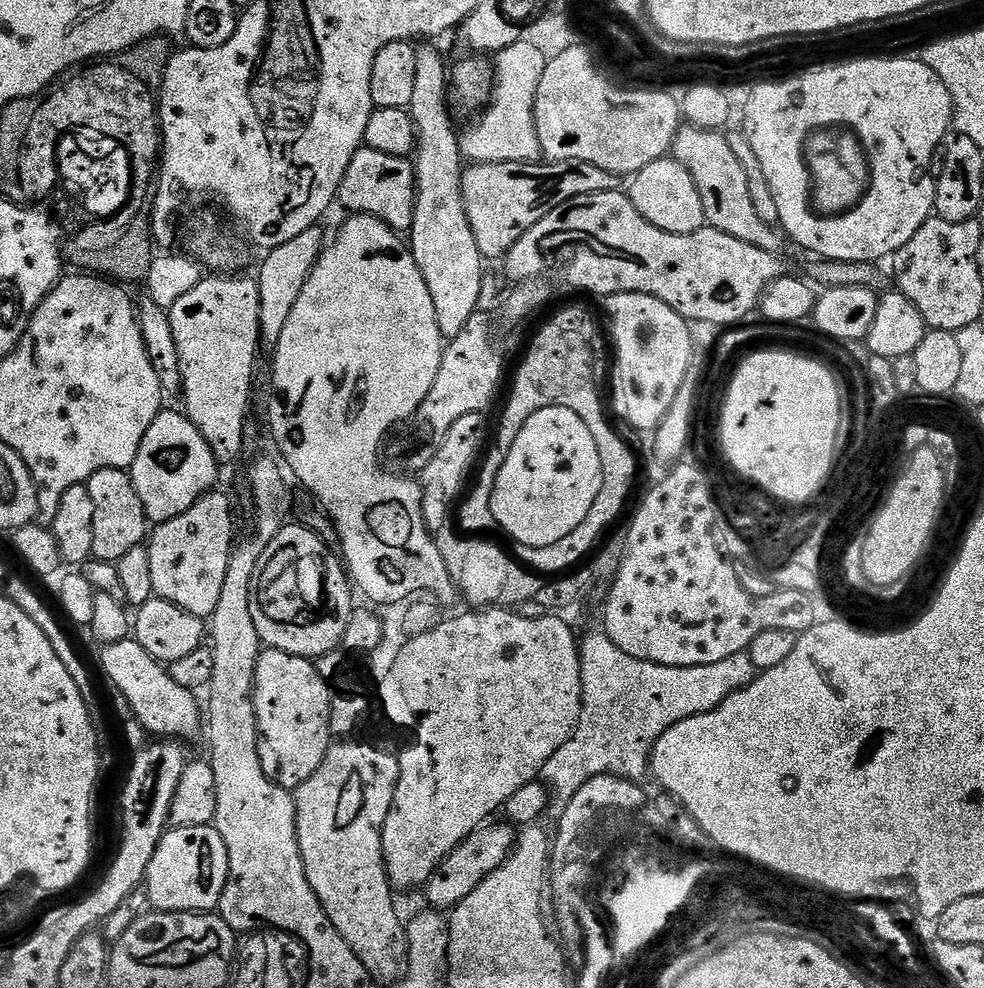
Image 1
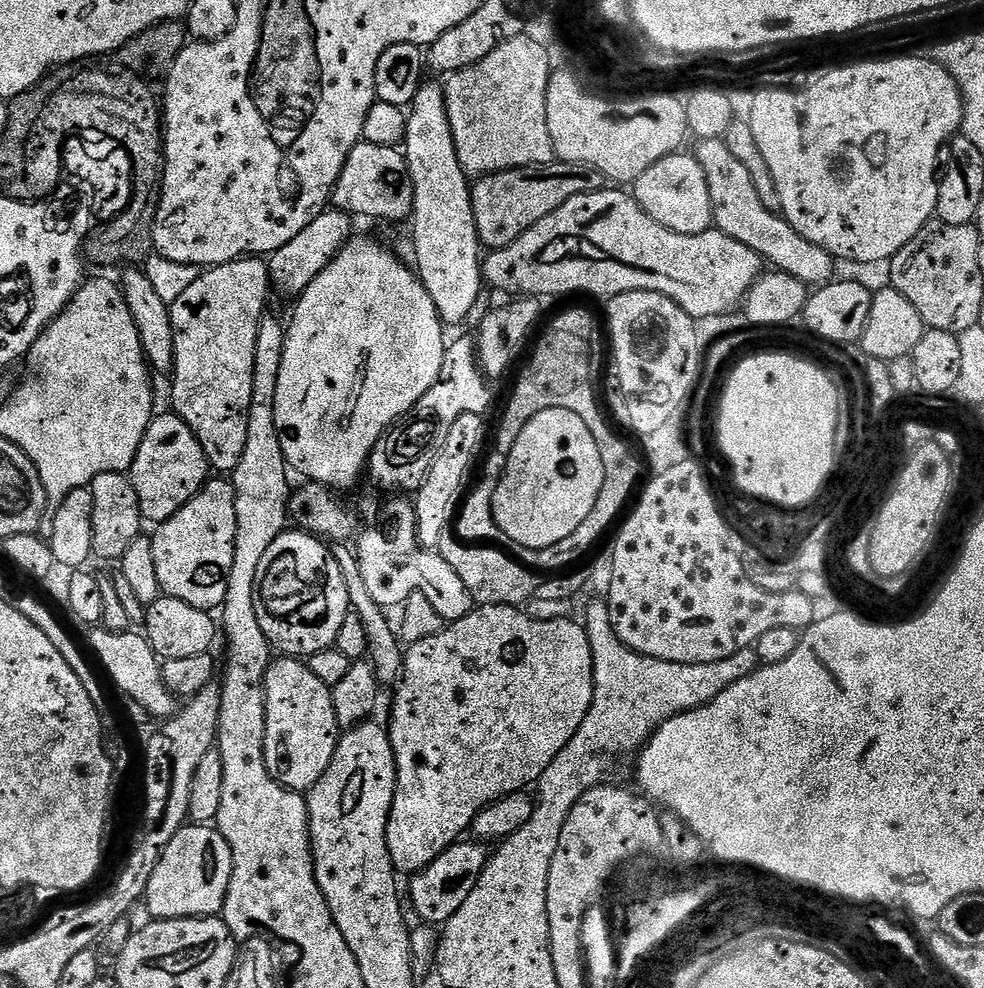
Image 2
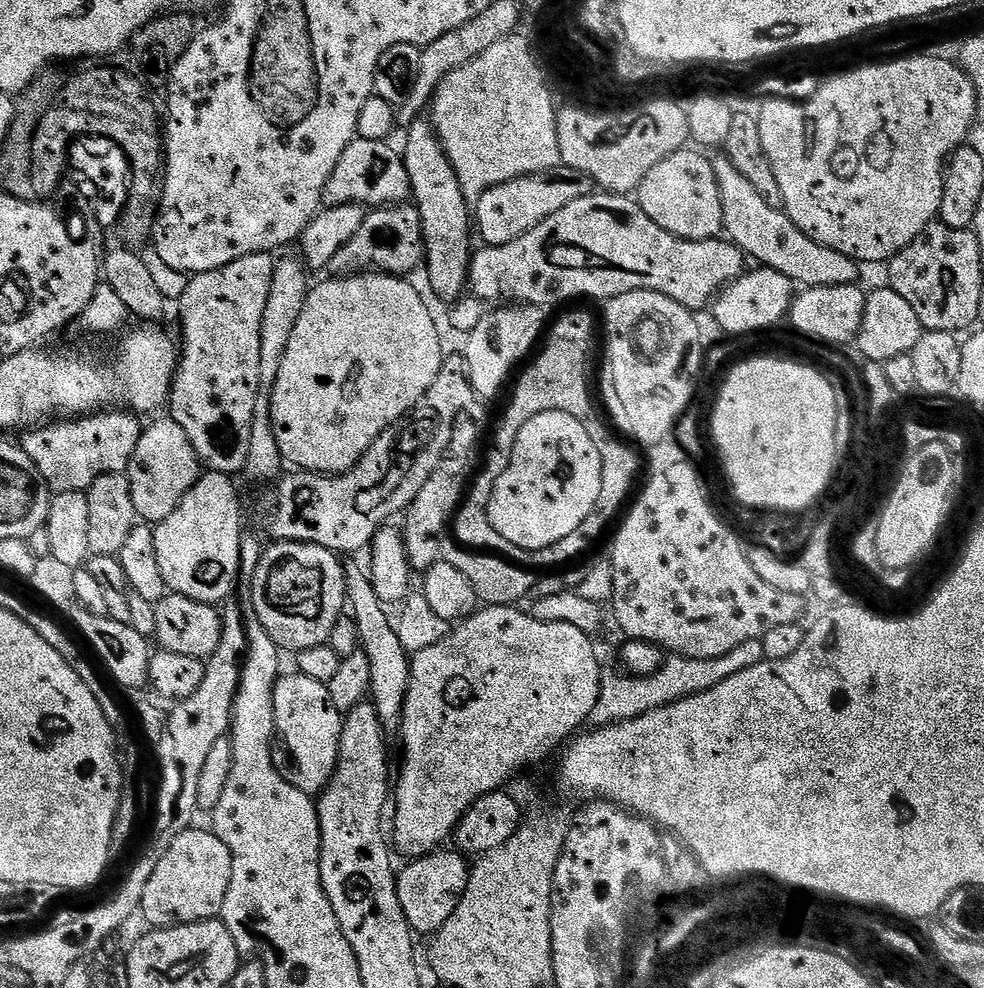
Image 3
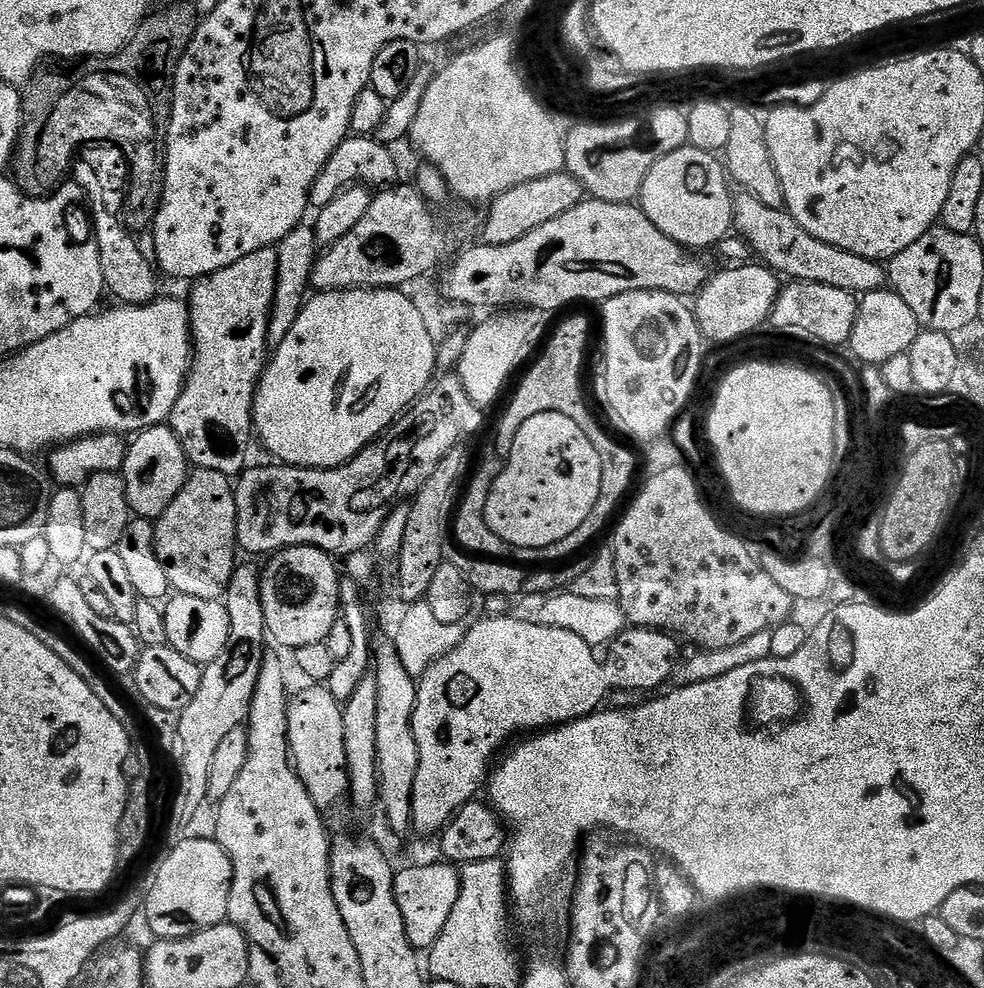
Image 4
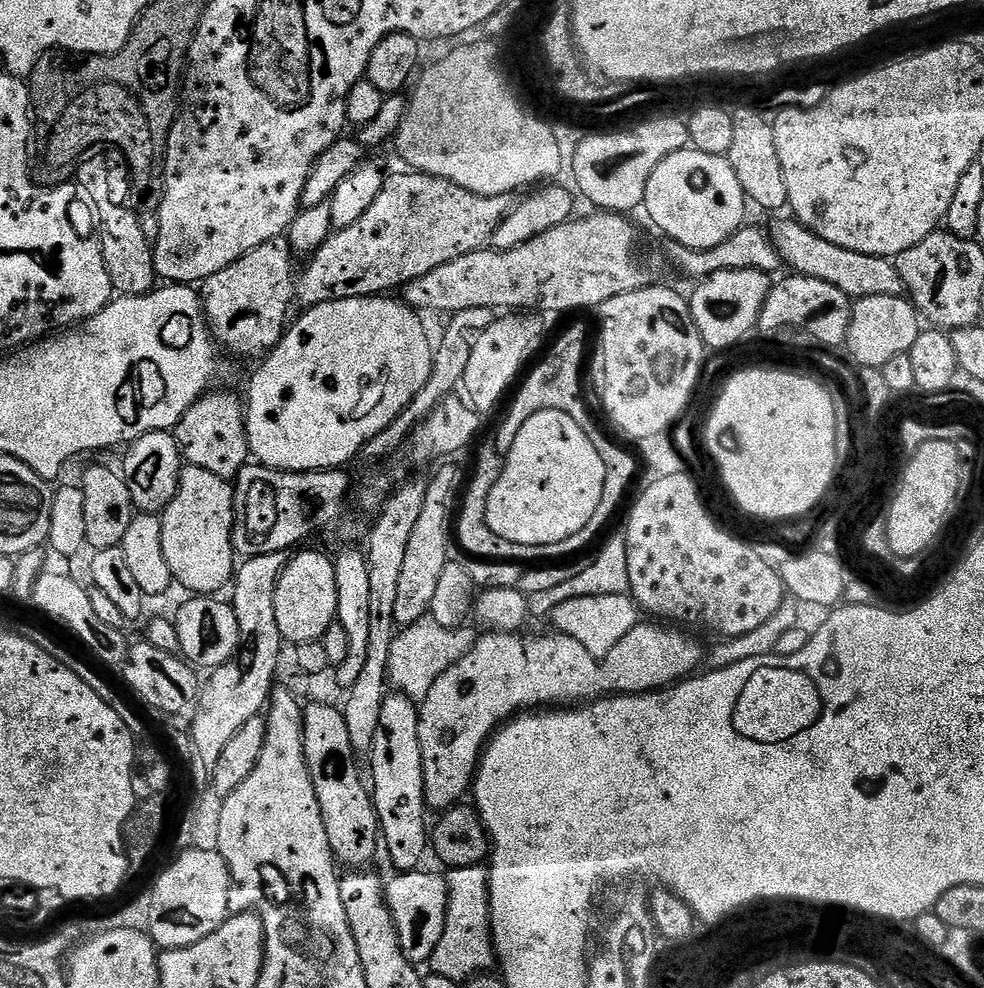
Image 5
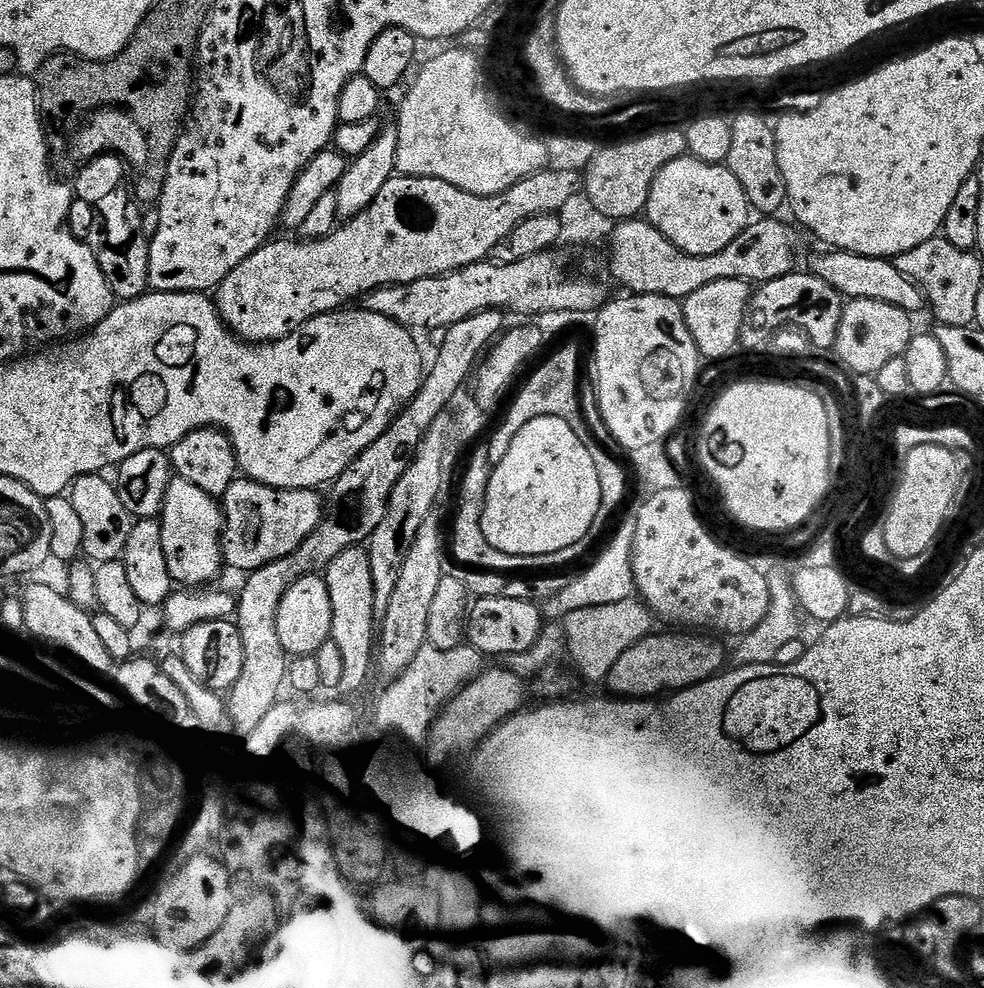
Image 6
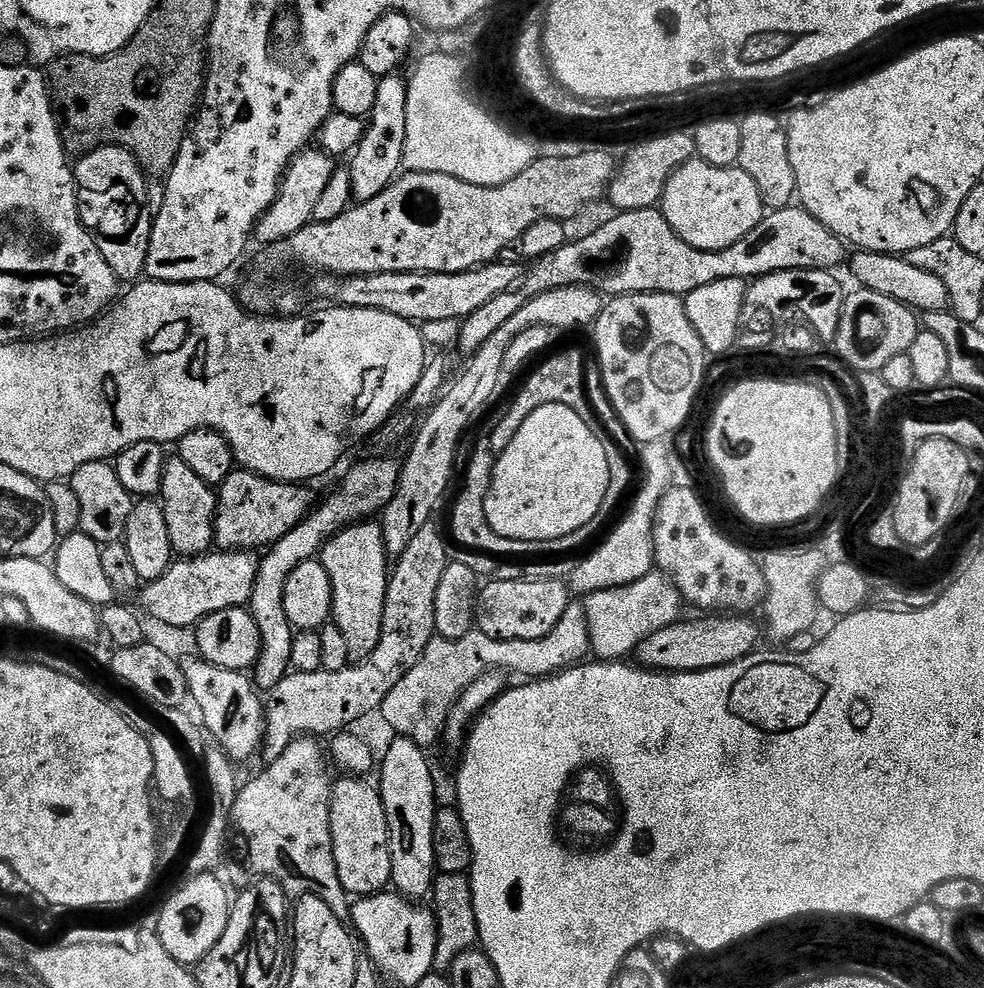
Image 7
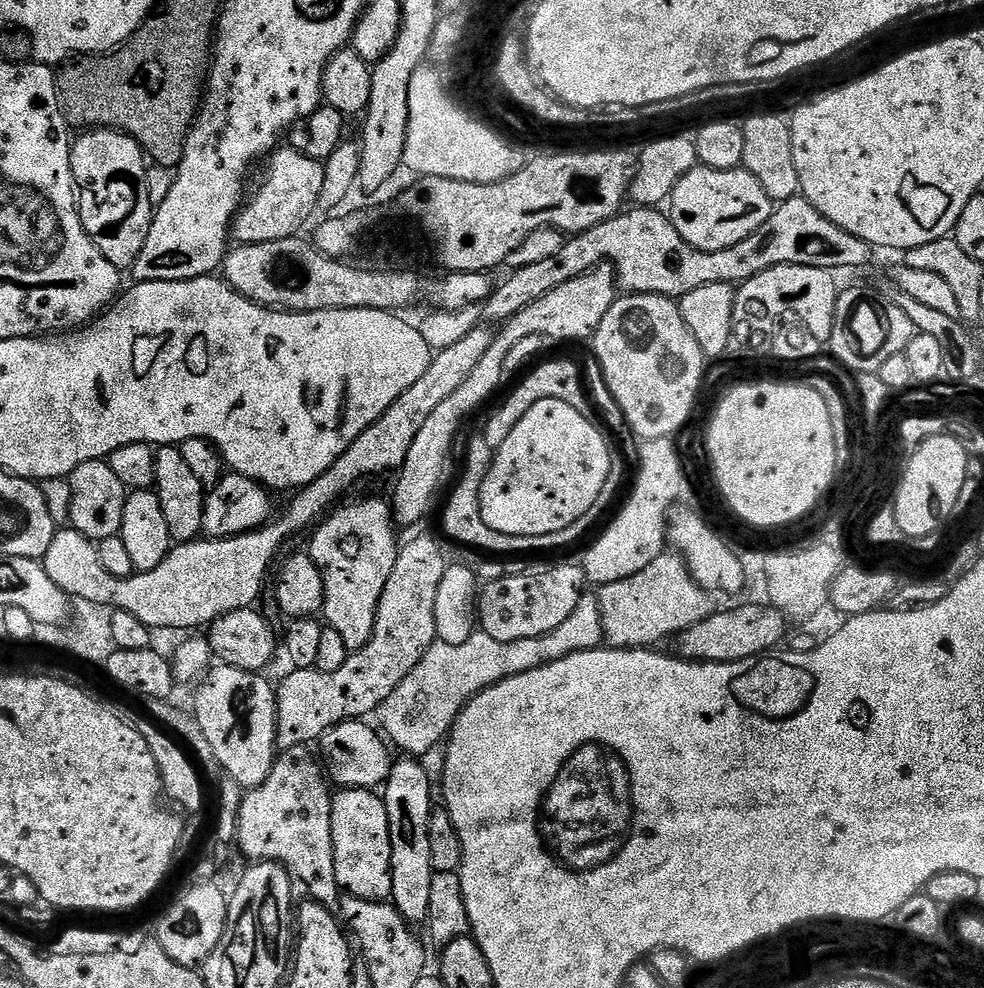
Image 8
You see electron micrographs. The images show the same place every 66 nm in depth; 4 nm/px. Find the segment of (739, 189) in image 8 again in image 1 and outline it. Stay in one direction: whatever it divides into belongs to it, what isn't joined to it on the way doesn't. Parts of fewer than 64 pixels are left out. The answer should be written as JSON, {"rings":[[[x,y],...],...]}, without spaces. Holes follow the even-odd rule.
{"rings":[[[665,158],[650,162],[650,166],[646,166],[631,177],[630,183],[632,185],[626,188],[626,194],[631,198],[632,205],[638,210],[638,214],[642,214],[642,218],[646,218],[646,222],[658,226],[658,230],[666,230],[666,234],[694,234],[699,228],[705,227],[698,186],[694,186],[694,178],[690,178],[690,174],[677,160]]]}

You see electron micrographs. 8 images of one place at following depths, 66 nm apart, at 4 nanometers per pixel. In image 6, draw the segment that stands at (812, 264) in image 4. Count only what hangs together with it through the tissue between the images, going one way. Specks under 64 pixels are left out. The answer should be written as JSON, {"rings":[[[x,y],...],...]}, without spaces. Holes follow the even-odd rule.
{"rings":[[[839,250],[825,251],[825,256],[816,260],[815,275],[822,277],[830,286],[834,286],[840,295],[848,300],[860,300],[870,298],[876,301],[890,302],[898,305],[909,314],[917,314],[926,306],[926,296],[912,279],[902,274],[892,260],[866,258],[865,255],[853,252],[841,252]]]}

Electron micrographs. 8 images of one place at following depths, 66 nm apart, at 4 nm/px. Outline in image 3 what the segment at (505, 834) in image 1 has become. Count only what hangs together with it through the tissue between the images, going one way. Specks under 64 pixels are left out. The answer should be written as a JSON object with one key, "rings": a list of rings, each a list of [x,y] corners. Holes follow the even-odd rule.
{"rings":[[[437,850],[429,852],[426,856],[413,859],[403,869],[399,869],[396,878],[398,902],[402,902],[402,914],[406,914],[408,925],[413,933],[420,932],[425,938],[431,937],[443,924],[460,901],[460,895],[468,885],[470,864],[459,851],[444,852]]]}

